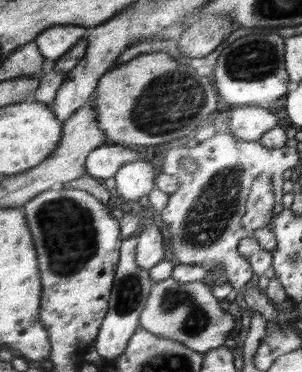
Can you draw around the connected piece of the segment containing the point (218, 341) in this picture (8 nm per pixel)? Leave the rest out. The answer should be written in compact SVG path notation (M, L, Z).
M166 278L155 283L149 300L141 314L141 328L159 337L177 342L199 353L207 353L211 349L221 347L226 339L233 338L239 325L238 316L231 311L223 311L219 299L211 292L211 282L179 282L174 278Z

